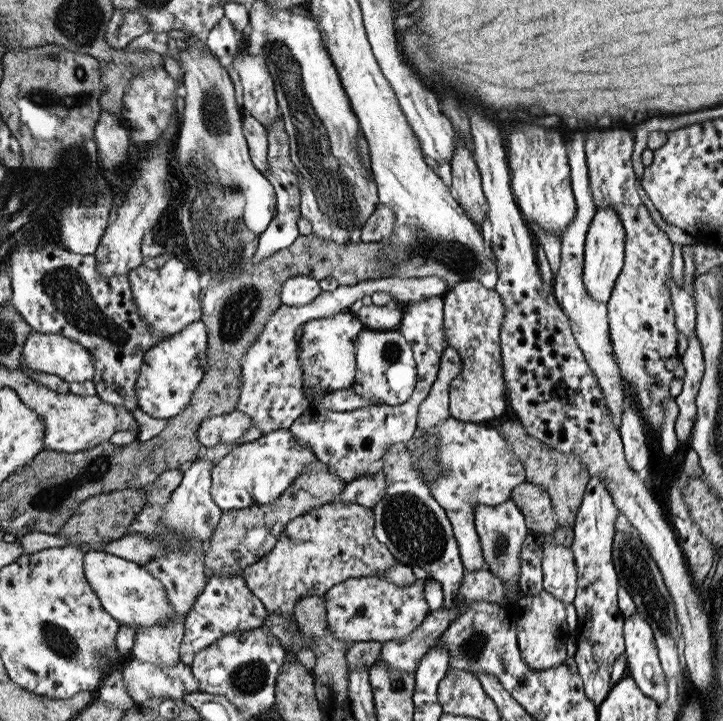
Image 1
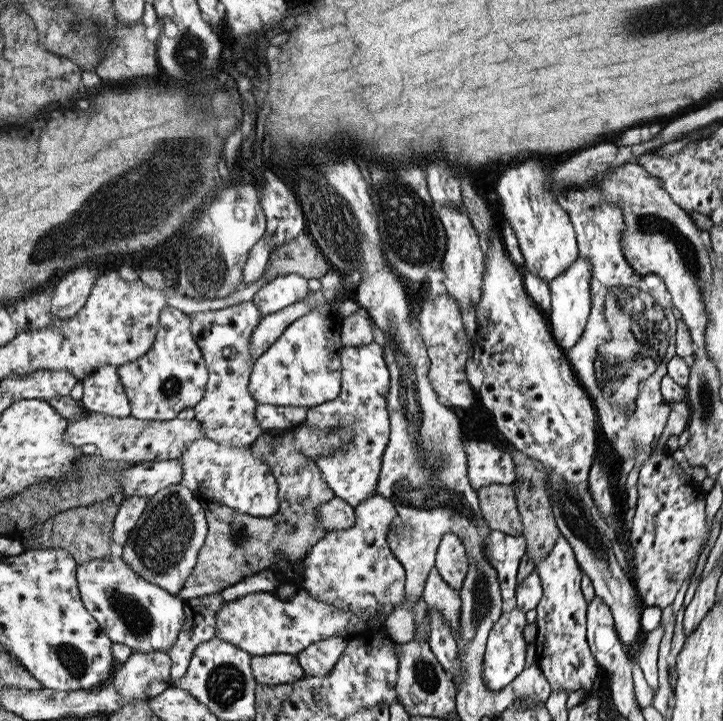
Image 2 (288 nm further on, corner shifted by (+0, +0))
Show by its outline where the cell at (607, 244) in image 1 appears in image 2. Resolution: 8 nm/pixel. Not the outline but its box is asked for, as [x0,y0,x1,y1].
[547,258,593,352]

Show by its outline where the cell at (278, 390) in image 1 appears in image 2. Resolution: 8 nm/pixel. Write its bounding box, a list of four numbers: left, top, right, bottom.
[189,300,265,446]

